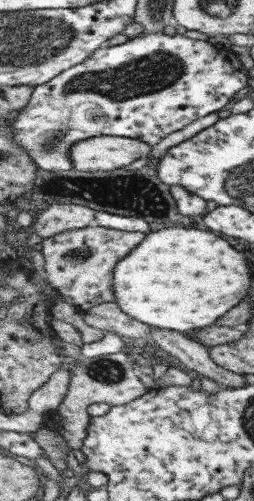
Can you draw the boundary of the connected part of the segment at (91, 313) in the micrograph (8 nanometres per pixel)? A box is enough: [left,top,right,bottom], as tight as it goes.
[78,302,152,343]

